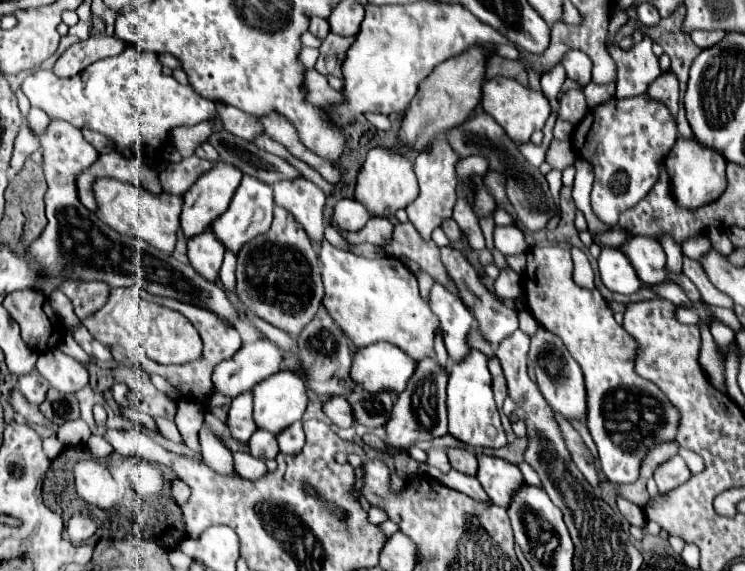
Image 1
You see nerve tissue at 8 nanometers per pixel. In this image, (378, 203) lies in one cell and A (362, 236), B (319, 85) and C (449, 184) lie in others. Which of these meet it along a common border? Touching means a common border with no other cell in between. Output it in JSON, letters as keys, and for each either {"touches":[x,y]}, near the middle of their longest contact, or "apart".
{"A":{"touches":[383,216]},"B":"apart","C":{"touches":[417,184]}}

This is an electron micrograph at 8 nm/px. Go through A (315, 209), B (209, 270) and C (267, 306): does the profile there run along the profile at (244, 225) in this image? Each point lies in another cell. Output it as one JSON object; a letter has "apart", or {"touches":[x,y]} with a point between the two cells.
{"A":{"touches":[273,195]},"B":{"touches":[217,239]},"C":{"touches":[261,233]}}

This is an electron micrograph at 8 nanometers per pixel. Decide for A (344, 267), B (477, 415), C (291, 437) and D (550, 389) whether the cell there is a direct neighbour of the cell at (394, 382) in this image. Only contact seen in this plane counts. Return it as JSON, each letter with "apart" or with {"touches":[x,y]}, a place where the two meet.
{"A":{"touches":[392,345]},"B":"apart","C":"apart","D":"apart"}

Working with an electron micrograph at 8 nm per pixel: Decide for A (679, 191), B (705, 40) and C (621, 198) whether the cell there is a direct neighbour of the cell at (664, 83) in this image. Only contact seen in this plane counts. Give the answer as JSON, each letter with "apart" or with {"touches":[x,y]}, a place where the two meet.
{"A":"apart","B":"apart","C":{"touches":[663,102]}}

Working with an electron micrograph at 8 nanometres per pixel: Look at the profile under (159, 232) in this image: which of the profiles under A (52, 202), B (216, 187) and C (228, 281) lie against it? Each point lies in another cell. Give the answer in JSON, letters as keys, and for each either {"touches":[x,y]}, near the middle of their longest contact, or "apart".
{"A":{"touches":[129,235]},"B":{"touches":[181,211]},"C":"apart"}

